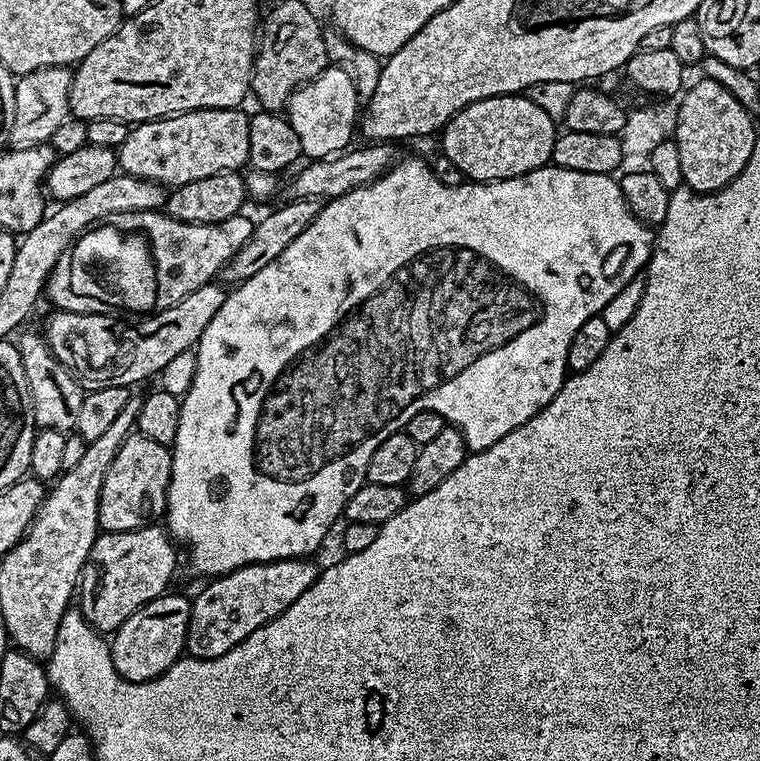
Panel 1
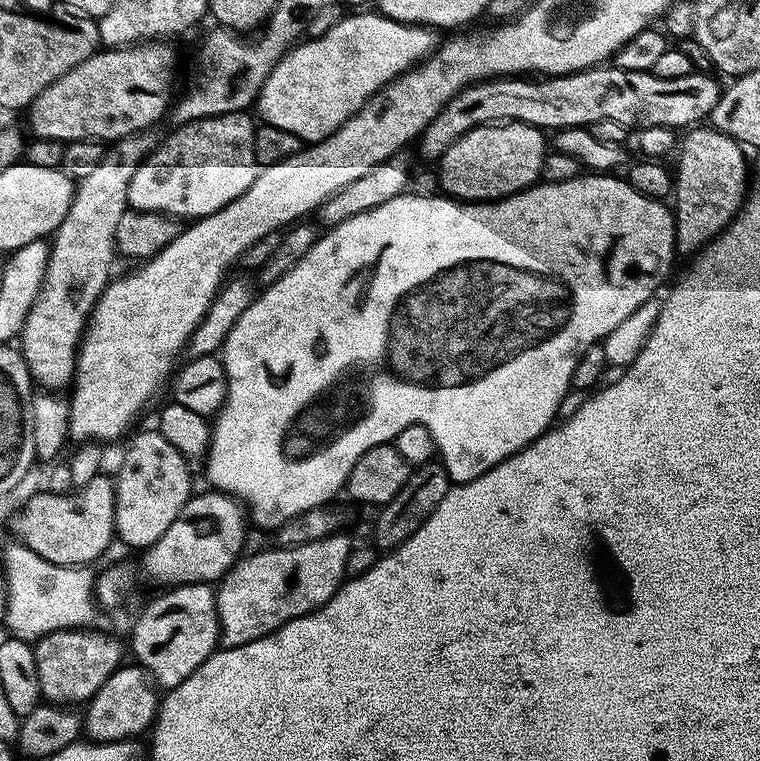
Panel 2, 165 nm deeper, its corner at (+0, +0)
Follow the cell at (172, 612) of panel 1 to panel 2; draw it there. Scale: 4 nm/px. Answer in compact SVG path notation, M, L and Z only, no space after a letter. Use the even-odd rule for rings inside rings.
M196 582L175 585L165 592L168 593L154 599L137 618L132 630L130 652L161 689L171 690L213 654L208 650L208 636L210 596L214 590L209 583Z

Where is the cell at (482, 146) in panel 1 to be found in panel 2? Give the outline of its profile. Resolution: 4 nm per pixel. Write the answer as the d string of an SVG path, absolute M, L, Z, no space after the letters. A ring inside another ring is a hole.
M501 122L470 130L438 161L439 187L461 202L495 202L531 188L541 179L545 133L529 124Z

